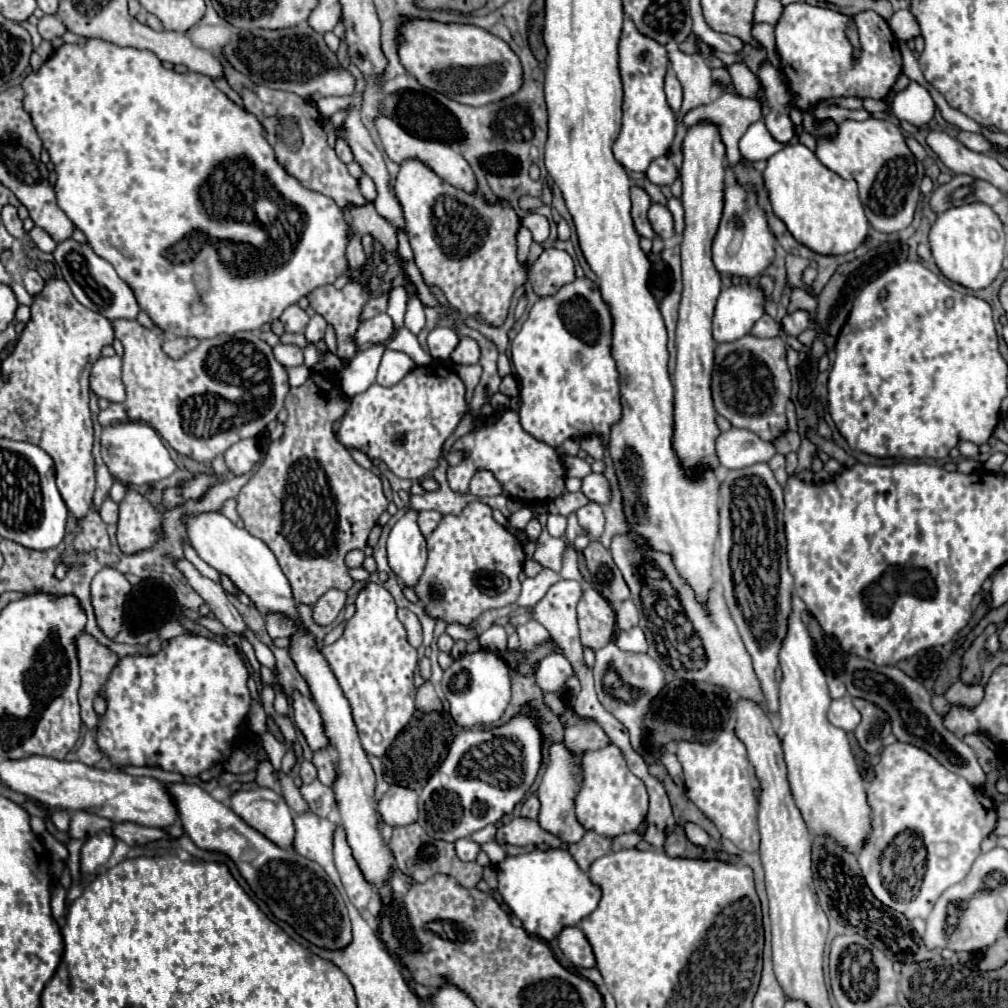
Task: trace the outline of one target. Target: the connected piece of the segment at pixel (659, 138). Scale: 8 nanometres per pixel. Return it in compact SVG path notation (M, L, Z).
M624 16L620 46L620 78L624 86L624 118L620 134L614 142L614 156L626 168L634 172L646 172L650 160L668 154L676 136L676 114L670 110L664 94L664 76L668 72L668 50L664 44L638 32L630 16Z

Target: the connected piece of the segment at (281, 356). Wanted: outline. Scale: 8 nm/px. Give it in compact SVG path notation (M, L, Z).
M278 344L274 348L274 356L284 366L302 366L304 364L302 350L298 346L294 346L294 344Z

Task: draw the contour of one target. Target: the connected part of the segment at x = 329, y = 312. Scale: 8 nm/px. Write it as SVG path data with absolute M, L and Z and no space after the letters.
M350 282L346 284L344 288L334 288L332 284L326 284L326 286L320 286L316 288L314 292L310 292L310 306L320 314L324 316L324 320L334 328L336 332L336 356L340 360L352 360L354 354L360 350L354 336L356 336L356 330L360 328L362 324L362 308L368 304L372 296L372 290L368 284L360 284L360 282Z

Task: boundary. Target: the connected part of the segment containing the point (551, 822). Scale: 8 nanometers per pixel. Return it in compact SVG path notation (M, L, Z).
M556 744L550 748L550 764L546 768L546 774L542 778L542 784L538 788L538 800L540 800L540 814L538 824L548 834L560 838L564 844L576 844L584 832L582 826L574 820L574 796L580 788L580 768L578 768L580 754L570 754L564 744Z

